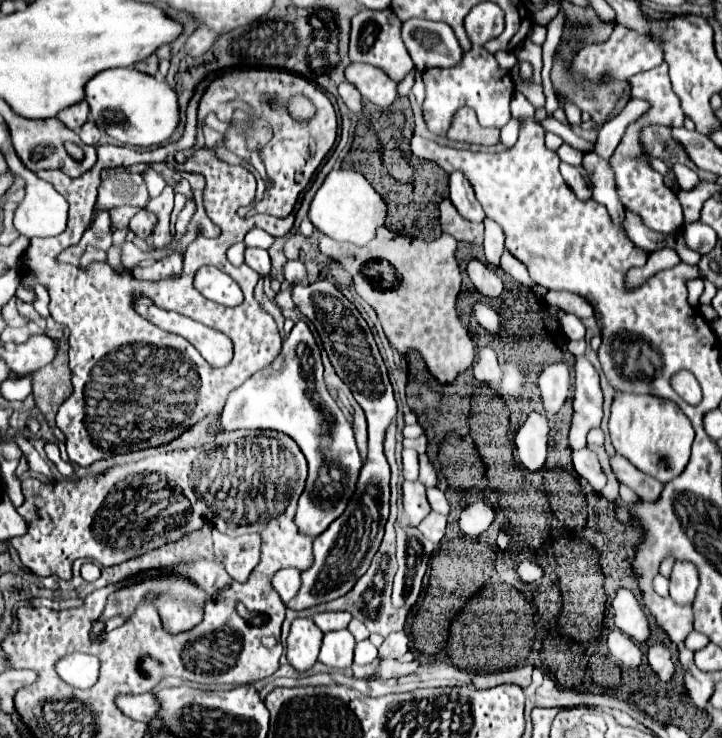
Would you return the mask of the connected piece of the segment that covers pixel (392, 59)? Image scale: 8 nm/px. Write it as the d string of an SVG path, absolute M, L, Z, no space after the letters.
M360 10L352 18L352 34L350 34L350 60L352 62L364 62L372 64L380 70L384 70L390 78L400 82L412 68L414 62L398 34L400 30L400 20L392 10Z

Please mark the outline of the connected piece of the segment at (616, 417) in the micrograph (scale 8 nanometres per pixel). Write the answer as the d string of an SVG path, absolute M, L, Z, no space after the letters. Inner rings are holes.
M616 392L608 428L616 452L660 482L670 482L680 476L690 460L694 428L686 414L682 414L682 410L670 400Z

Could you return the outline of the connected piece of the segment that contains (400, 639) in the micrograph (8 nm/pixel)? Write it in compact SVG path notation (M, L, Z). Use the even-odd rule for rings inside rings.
M404 630L400 632L392 632L384 642L382 646L378 648L380 650L380 658L400 658L408 652L408 636Z

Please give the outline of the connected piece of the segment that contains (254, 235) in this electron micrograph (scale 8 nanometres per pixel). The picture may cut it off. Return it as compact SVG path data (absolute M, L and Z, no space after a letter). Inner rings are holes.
M260 228L250 230L246 234L246 238L244 238L244 244L246 246L256 246L256 248L264 248L264 250L268 250L272 246L272 242L274 242L274 238L268 232L260 230Z

